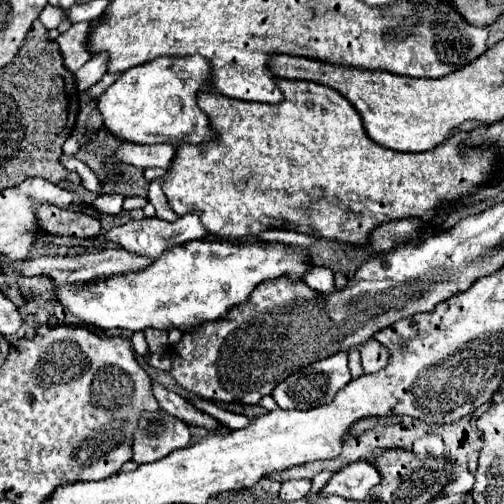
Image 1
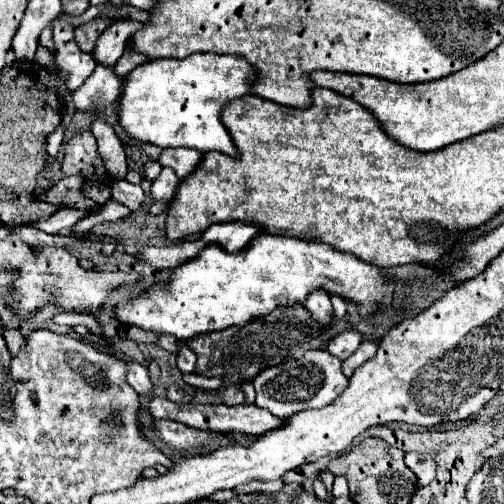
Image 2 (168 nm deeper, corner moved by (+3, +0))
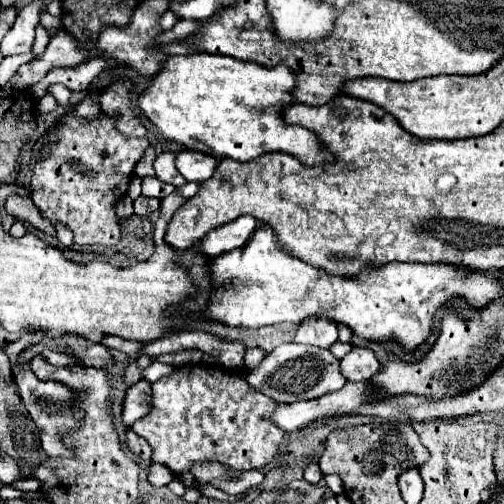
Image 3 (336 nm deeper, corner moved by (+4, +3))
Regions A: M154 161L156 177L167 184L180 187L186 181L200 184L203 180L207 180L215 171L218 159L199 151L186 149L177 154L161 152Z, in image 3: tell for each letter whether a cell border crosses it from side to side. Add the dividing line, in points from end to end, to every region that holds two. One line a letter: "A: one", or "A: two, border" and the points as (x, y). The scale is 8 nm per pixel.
A: two, border (176, 154), (174, 158), (175, 167), (186, 180)

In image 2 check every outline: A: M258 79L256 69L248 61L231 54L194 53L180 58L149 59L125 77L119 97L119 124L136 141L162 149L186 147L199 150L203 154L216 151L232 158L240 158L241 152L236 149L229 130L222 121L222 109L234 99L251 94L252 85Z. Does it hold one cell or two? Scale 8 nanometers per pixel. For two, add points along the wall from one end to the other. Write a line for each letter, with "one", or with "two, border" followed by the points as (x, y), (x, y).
A: one

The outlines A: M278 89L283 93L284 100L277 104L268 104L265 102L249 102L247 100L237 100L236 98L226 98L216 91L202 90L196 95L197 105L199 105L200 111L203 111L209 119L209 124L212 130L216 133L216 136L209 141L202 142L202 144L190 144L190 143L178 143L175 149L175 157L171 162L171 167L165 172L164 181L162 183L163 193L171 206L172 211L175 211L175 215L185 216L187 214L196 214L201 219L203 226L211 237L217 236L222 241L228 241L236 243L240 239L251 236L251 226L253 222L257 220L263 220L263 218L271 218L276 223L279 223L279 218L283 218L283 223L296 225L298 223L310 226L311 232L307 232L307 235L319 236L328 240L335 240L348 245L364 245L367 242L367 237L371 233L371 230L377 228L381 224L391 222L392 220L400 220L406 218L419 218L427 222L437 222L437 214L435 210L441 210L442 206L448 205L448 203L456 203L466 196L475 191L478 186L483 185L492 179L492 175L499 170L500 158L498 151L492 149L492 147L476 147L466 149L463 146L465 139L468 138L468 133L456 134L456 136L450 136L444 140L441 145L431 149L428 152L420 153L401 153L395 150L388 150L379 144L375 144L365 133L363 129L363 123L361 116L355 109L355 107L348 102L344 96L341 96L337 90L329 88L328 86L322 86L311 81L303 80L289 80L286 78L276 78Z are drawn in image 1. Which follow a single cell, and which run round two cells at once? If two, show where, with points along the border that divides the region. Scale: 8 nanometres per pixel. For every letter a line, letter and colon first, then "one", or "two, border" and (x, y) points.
A: one

